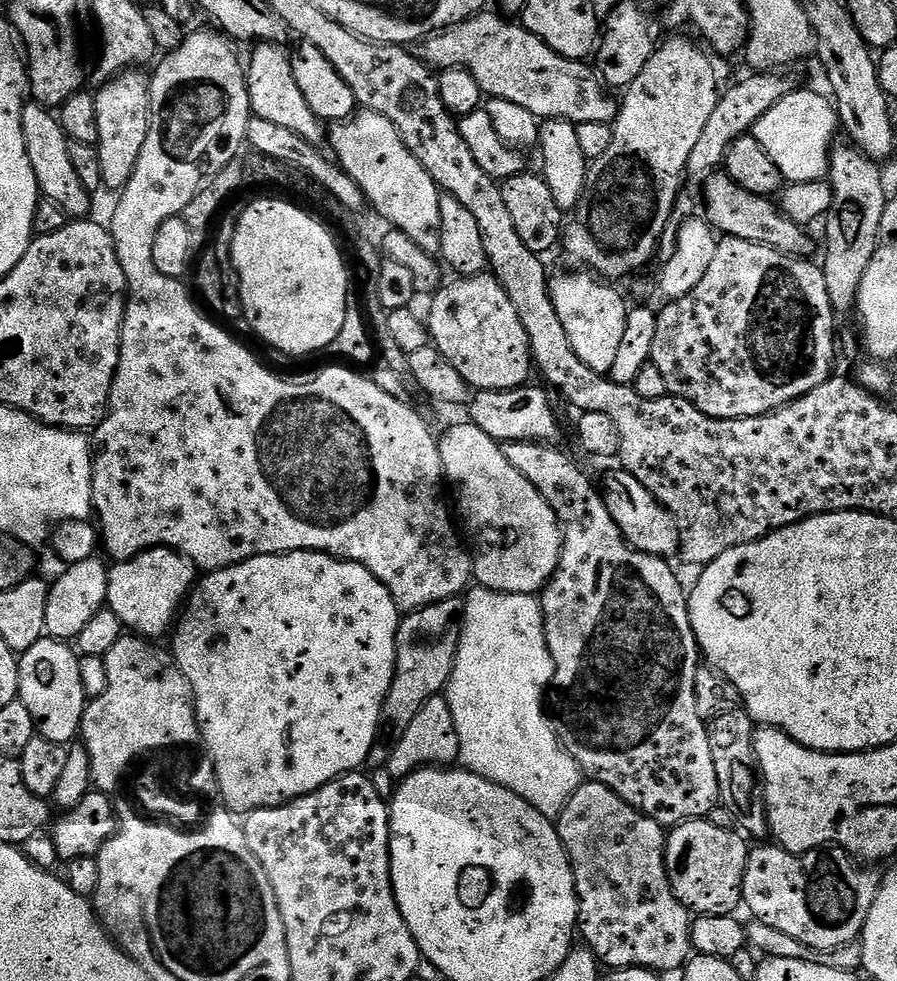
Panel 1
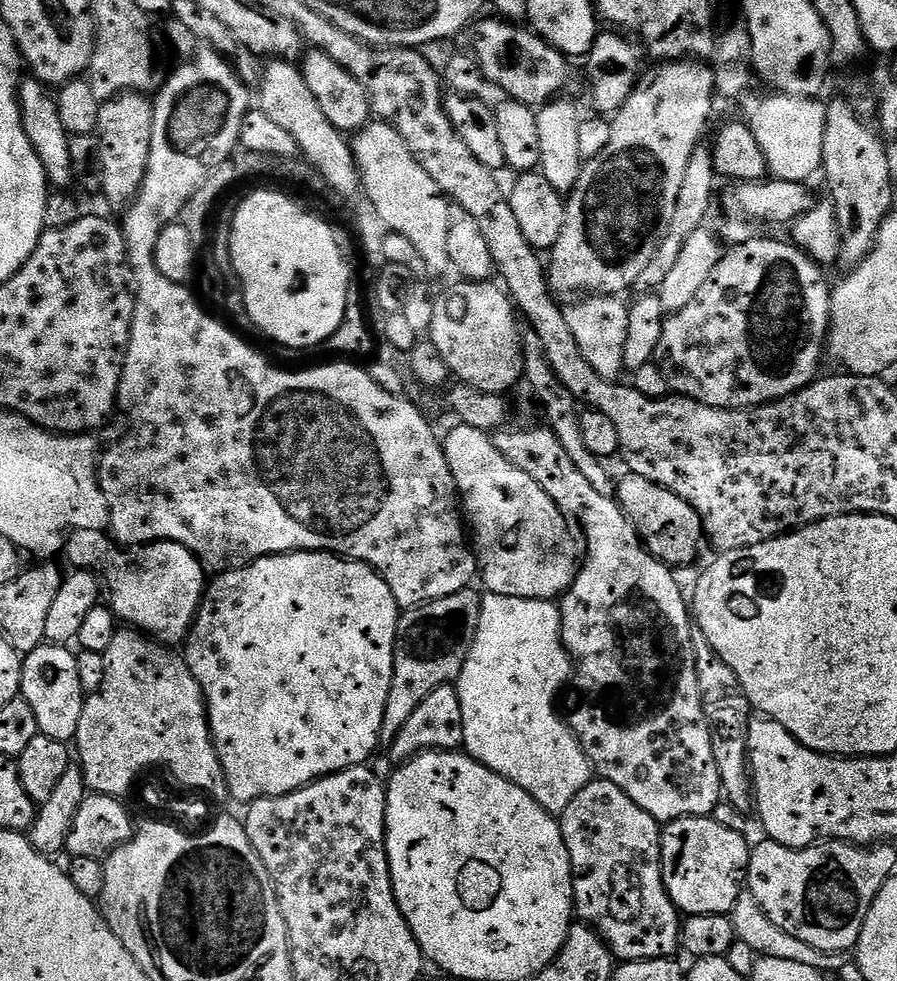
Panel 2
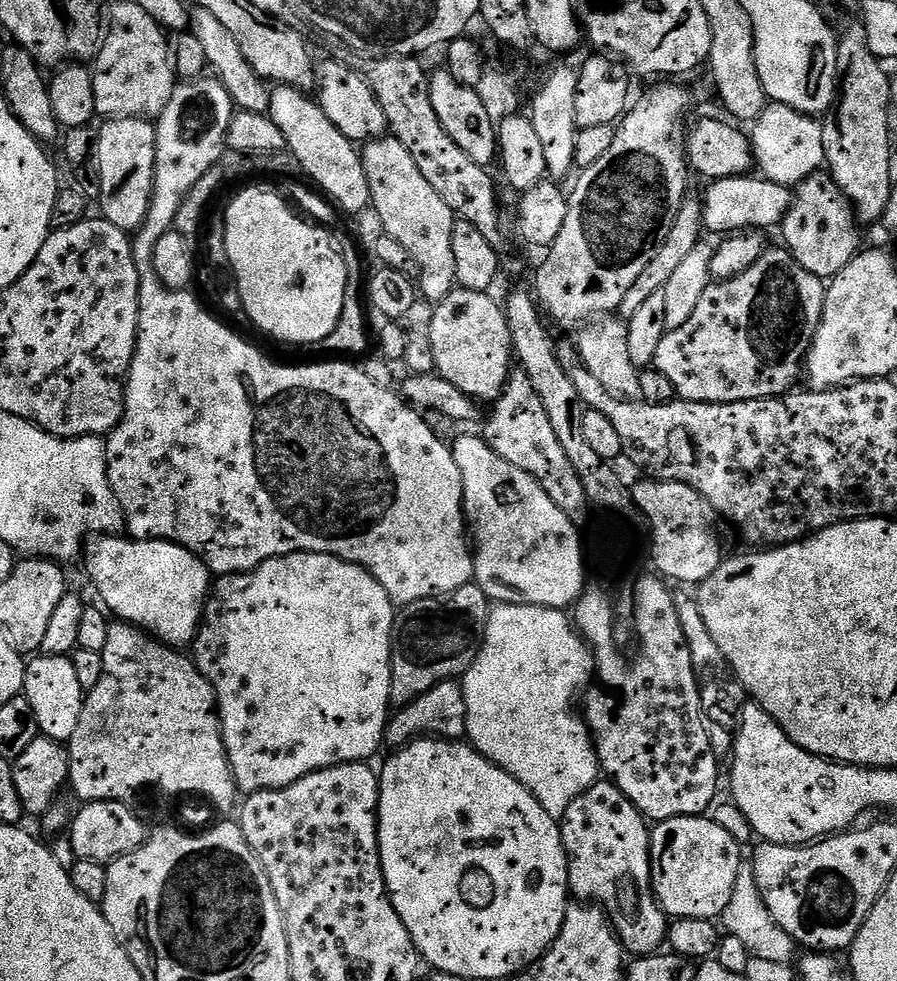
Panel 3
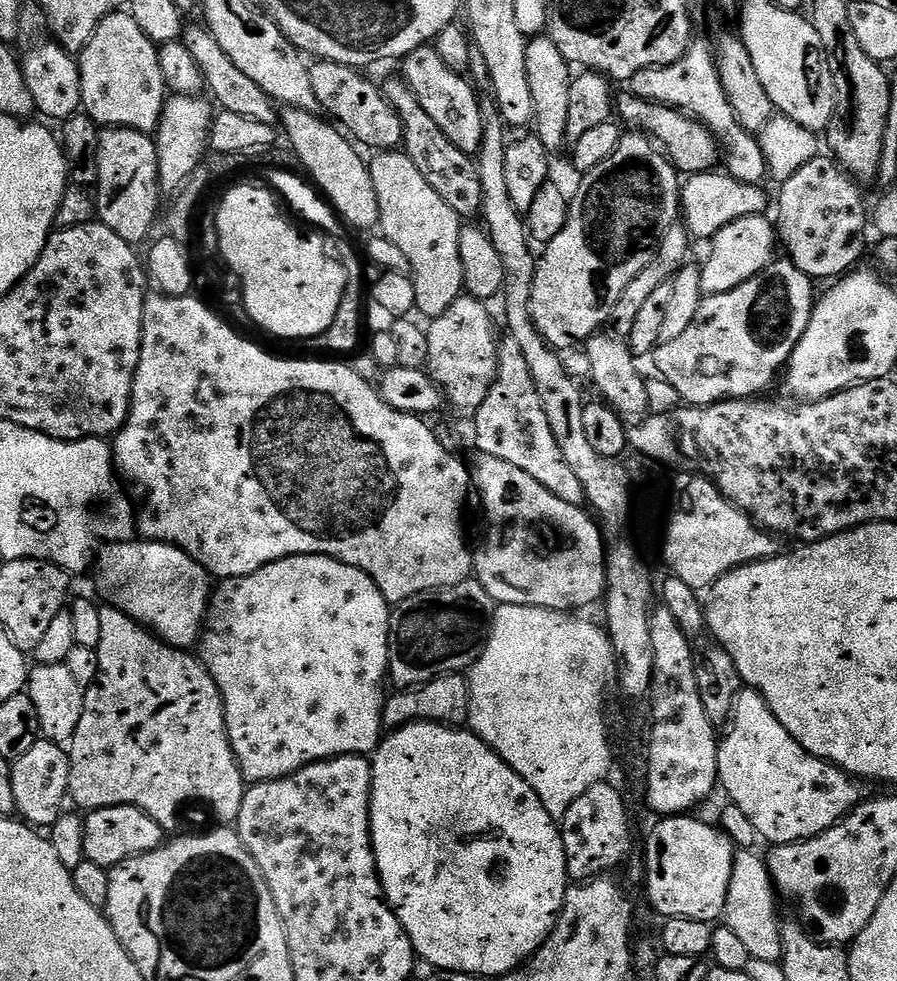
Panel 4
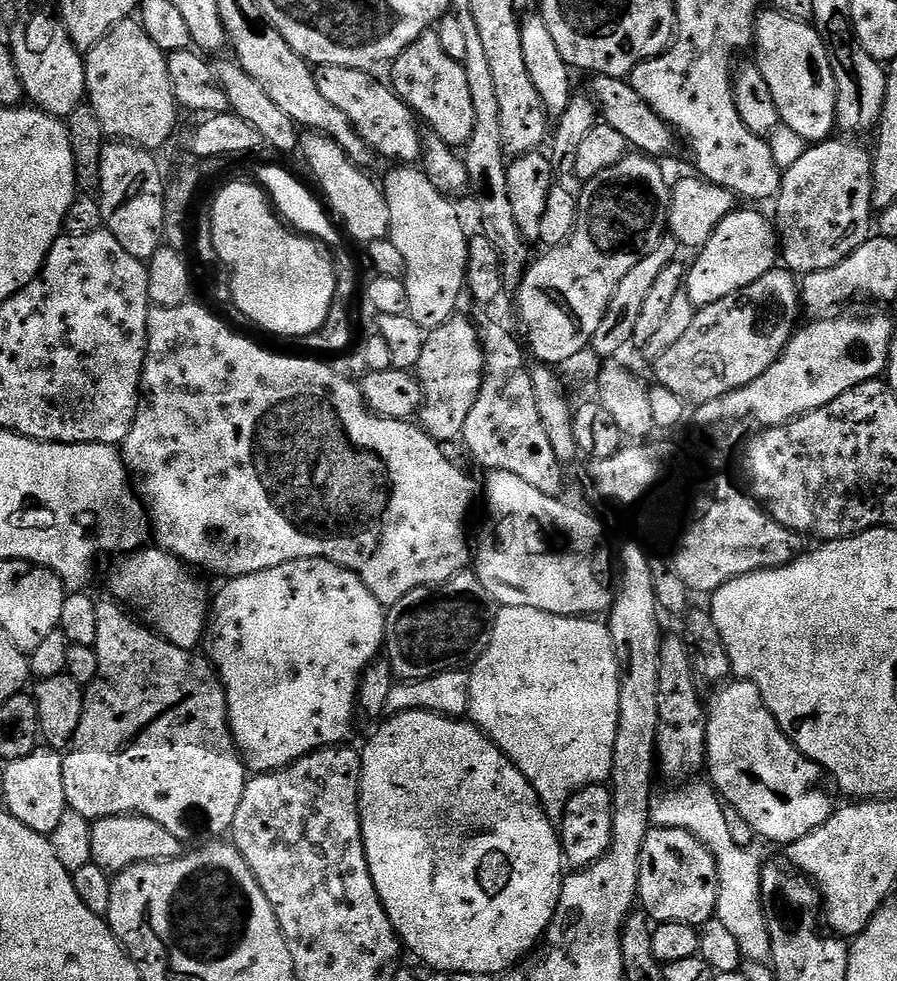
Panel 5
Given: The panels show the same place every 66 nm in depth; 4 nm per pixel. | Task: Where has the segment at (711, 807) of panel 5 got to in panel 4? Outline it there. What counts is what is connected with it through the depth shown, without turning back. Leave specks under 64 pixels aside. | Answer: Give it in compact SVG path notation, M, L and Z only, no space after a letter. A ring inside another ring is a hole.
M751 851L739 853L734 862L730 890L726 894L723 923L746 946L749 957L762 962L777 962L784 954L784 943L780 938L781 917L776 917L778 893L772 887L772 876L768 873L767 863Z

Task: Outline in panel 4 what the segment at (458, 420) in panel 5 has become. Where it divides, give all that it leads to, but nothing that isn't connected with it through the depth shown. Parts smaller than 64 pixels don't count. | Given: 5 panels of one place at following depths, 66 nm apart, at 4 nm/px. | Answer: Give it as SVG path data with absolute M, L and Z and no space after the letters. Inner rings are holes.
M461 294L446 310L446 314L435 317L432 325L427 325L428 363L426 371L435 384L444 393L447 403L453 404L460 412L475 413L490 386L496 381L498 366L498 339L496 328L492 325L492 316L488 313L489 305L476 300L470 295Z

